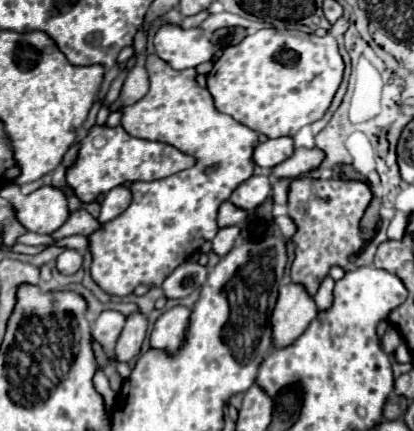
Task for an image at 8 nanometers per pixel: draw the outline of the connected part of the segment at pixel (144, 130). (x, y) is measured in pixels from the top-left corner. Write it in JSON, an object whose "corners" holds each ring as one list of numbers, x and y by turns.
{"corners":[[157,55,147,57,145,69,149,73,149,91,137,103,119,109,121,127,133,137,173,145,181,153,195,157,197,163,165,179,131,183,131,205,87,237,93,255,91,277,107,295,117,297,133,293,141,283,159,287,205,241,213,241,219,231,217,209,239,183,253,175,251,155,259,143,253,129,215,109,211,93,197,85,195,69,177,71]]}

